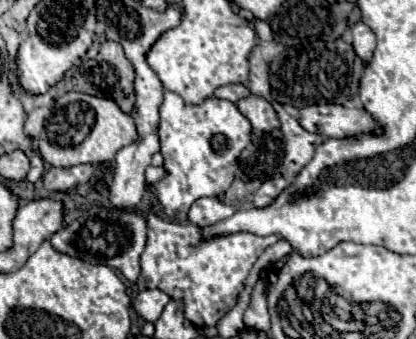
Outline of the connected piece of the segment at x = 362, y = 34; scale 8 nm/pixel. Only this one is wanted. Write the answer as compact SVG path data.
M362 22L354 24L350 30L352 30L352 36L354 36L354 42L352 42L354 52L356 52L358 58L362 58L362 64L368 66L368 62L370 62L370 58L372 58L372 52L374 52L374 48L376 48L376 36L374 36L374 32L370 32L370 28L368 28L366 24L362 24Z

